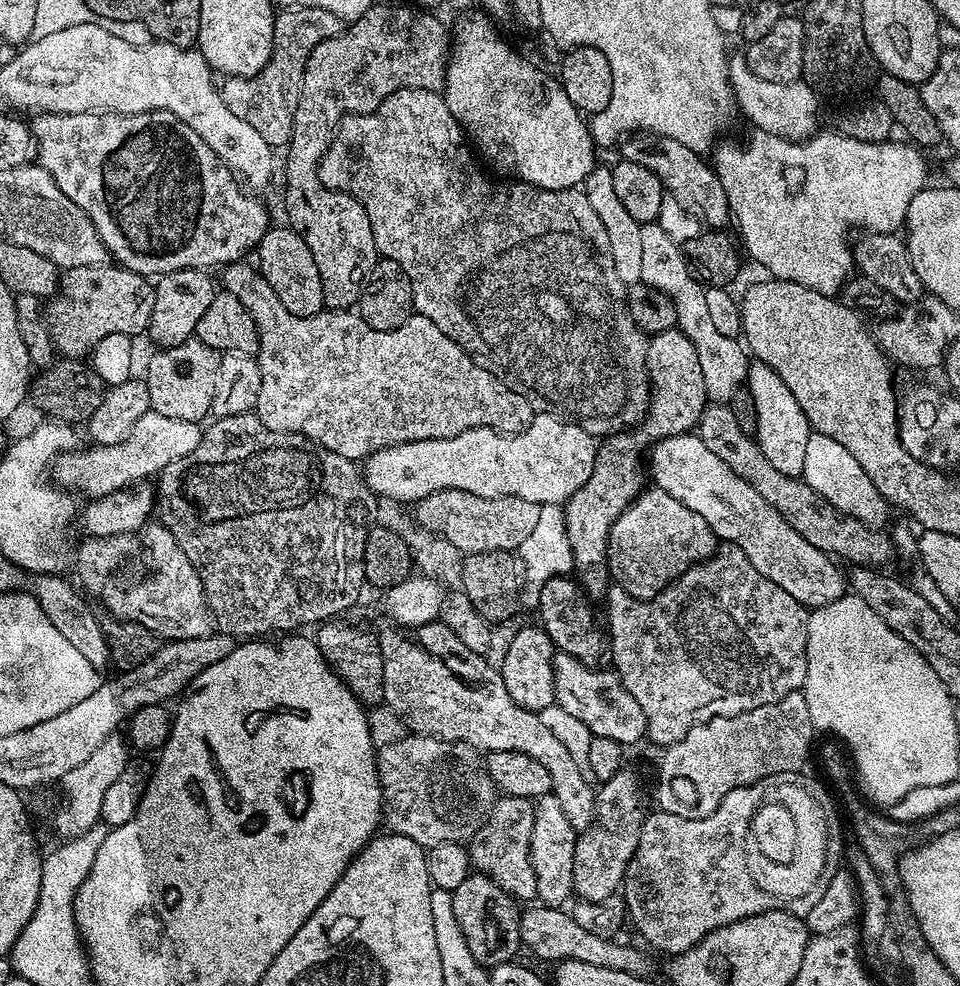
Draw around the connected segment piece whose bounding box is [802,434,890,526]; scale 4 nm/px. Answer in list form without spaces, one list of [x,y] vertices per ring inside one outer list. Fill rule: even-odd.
[[[813,434],[806,442],[806,466],[802,477],[810,487],[830,506],[834,506],[844,516],[853,516],[863,524],[871,526],[884,526],[890,513],[890,505],[887,500],[878,494],[878,486],[870,482],[866,470],[858,466],[854,454],[834,442],[834,438],[826,438],[819,434]]]

